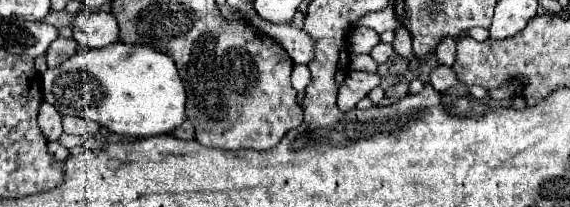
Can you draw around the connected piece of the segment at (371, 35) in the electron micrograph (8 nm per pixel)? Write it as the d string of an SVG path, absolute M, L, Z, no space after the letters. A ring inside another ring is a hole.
M362 27L362 29L356 29L348 41L350 41L350 49L354 53L370 53L370 49L380 43L380 35L372 29Z

